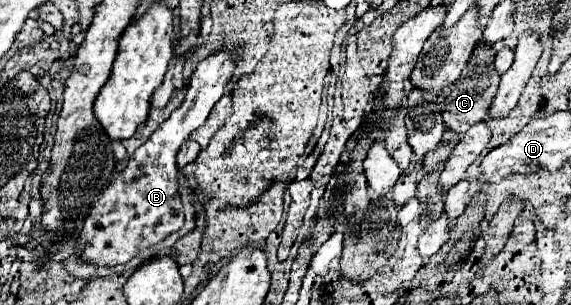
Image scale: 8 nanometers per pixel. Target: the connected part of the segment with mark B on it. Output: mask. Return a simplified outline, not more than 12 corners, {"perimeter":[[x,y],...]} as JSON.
{"perimeter":[[235,62],[195,68],[181,106],[91,206],[81,262],[127,264],[183,226],[175,158]]}

